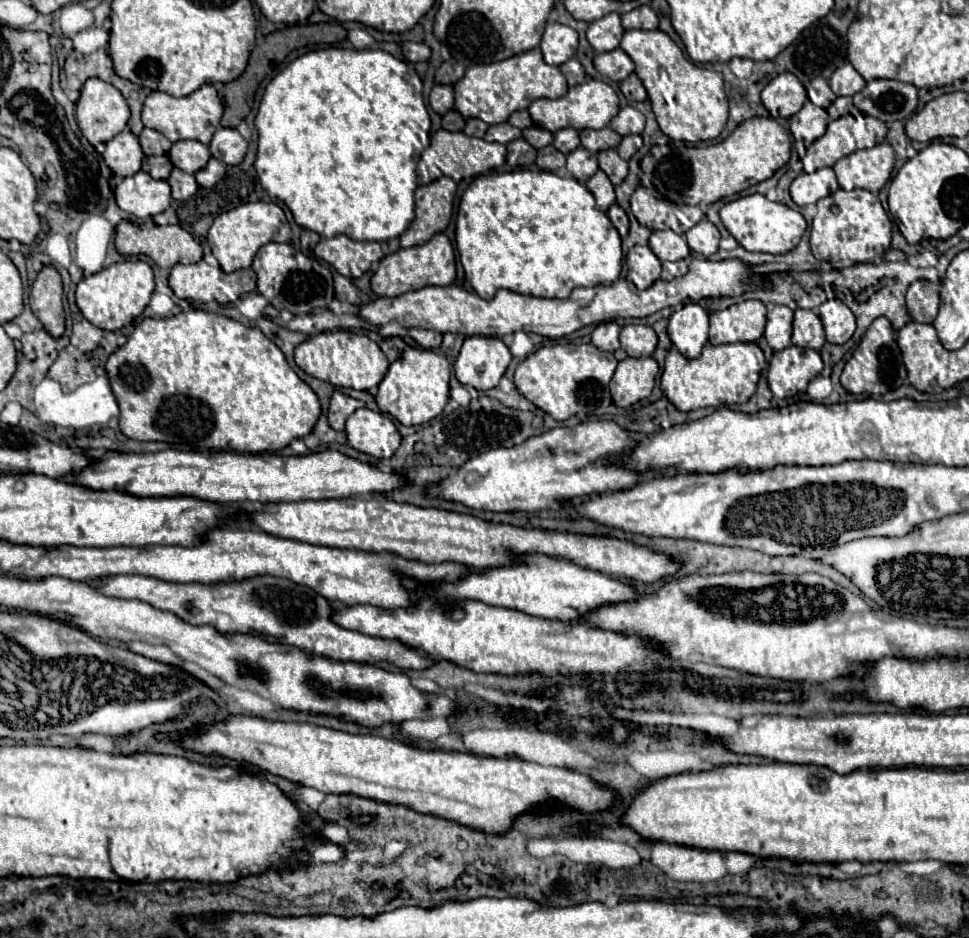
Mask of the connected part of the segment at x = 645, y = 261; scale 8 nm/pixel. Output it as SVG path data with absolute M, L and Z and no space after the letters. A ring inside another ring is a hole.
M633 246L627 256L627 278L639 288L649 288L661 274L661 262L649 246Z

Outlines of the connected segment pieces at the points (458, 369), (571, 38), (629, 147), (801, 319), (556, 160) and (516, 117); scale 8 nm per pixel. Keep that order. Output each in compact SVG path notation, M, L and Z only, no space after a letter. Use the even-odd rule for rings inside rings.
M469 336L455 360L455 378L475 390L495 388L511 362L509 348L499 338Z
M547 22L541 40L541 52L545 62L551 66L567 62L577 52L577 32L571 26L559 22Z
M627 135L617 146L617 152L623 160L629 160L642 146L643 140L640 135Z
M795 310L793 318L793 344L801 348L813 348L821 350L825 344L825 332L819 316L813 310Z
M545 146L541 150L537 150L537 162L535 162L541 170L563 170L565 168L565 154L557 152L555 146Z
M519 110L519 112L513 112L511 116L509 116L509 122L515 126L515 128L529 128L529 126L533 126L533 120L531 120L531 116L529 116L529 112L527 110Z

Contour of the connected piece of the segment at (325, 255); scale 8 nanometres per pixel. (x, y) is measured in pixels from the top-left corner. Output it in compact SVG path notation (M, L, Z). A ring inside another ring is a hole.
M345 234L333 238L321 238L315 246L315 256L329 262L339 274L347 278L359 278L369 270L375 270L383 258L379 242L355 242Z

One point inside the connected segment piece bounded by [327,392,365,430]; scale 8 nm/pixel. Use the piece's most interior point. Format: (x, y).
(340, 406)

